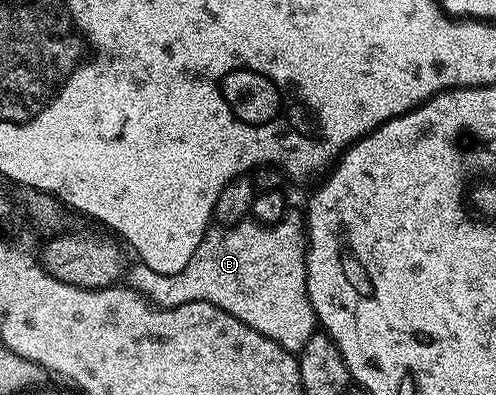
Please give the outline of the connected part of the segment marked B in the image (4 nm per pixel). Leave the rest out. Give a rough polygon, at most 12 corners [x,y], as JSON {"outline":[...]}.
{"outline":[[242,218],[179,274],[137,262],[163,308],[211,302],[300,354],[315,330],[307,228]]}

